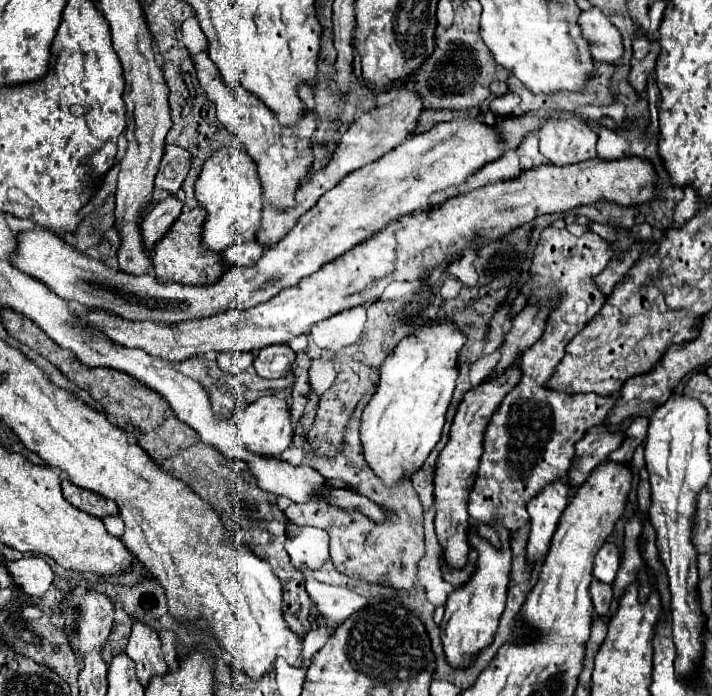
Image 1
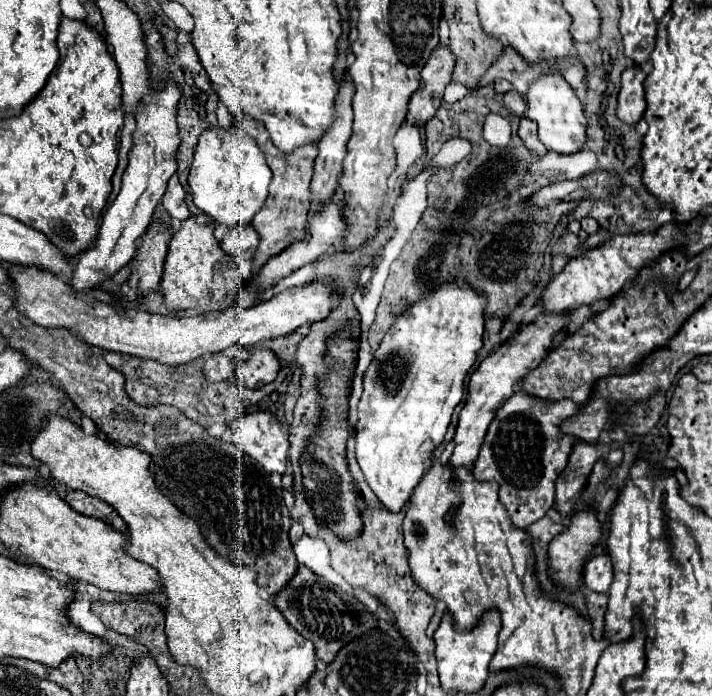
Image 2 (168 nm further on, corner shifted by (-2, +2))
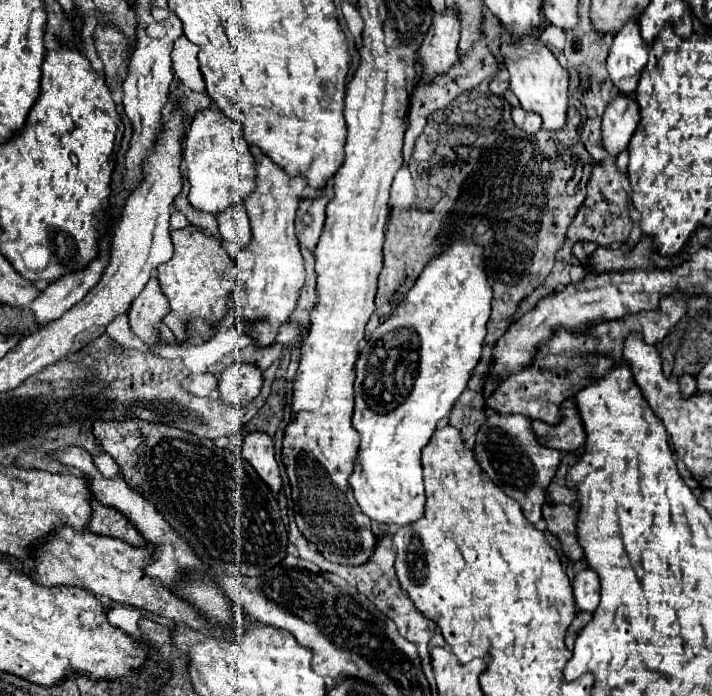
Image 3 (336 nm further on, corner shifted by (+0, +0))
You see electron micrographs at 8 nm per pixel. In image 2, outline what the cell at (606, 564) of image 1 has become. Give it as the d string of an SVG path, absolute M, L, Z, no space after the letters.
M596 554L586 562L584 566L586 588L594 592L608 592L612 578L614 578L614 570L612 570L612 560L608 554Z

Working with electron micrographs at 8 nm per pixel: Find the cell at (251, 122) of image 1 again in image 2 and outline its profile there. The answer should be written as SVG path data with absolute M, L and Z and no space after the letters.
M234 116L234 122L248 136L252 136L258 142L258 146L266 154L266 162L274 174L272 182L270 182L270 190L268 190L268 200L266 200L264 208L260 212L256 212L250 222L252 228L260 234L260 244L258 244L258 252L254 258L254 270L252 270L252 274L256 274L256 270L260 270L260 266L268 258L272 258L280 250L284 250L284 246L288 246L288 242L292 242L292 238L304 238L304 226L308 226L308 212L310 212L310 182L312 182L312 166L314 166L314 158L316 158L316 144L300 146L288 154L274 146L274 142L270 140L270 134L262 126L262 122L246 118L246 116Z

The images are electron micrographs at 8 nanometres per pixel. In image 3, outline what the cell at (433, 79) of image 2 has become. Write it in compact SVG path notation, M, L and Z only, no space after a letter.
M446 6L444 12L434 14L432 24L424 36L424 42L418 50L422 76L438 76L458 62L458 40L460 40L460 22L458 8Z

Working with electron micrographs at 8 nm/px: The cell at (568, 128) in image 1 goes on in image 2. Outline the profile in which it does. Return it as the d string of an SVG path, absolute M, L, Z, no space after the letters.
M546 74L536 80L528 90L528 110L526 118L538 124L540 142L558 154L576 154L586 144L586 116L584 108L572 90L572 86L560 74Z

